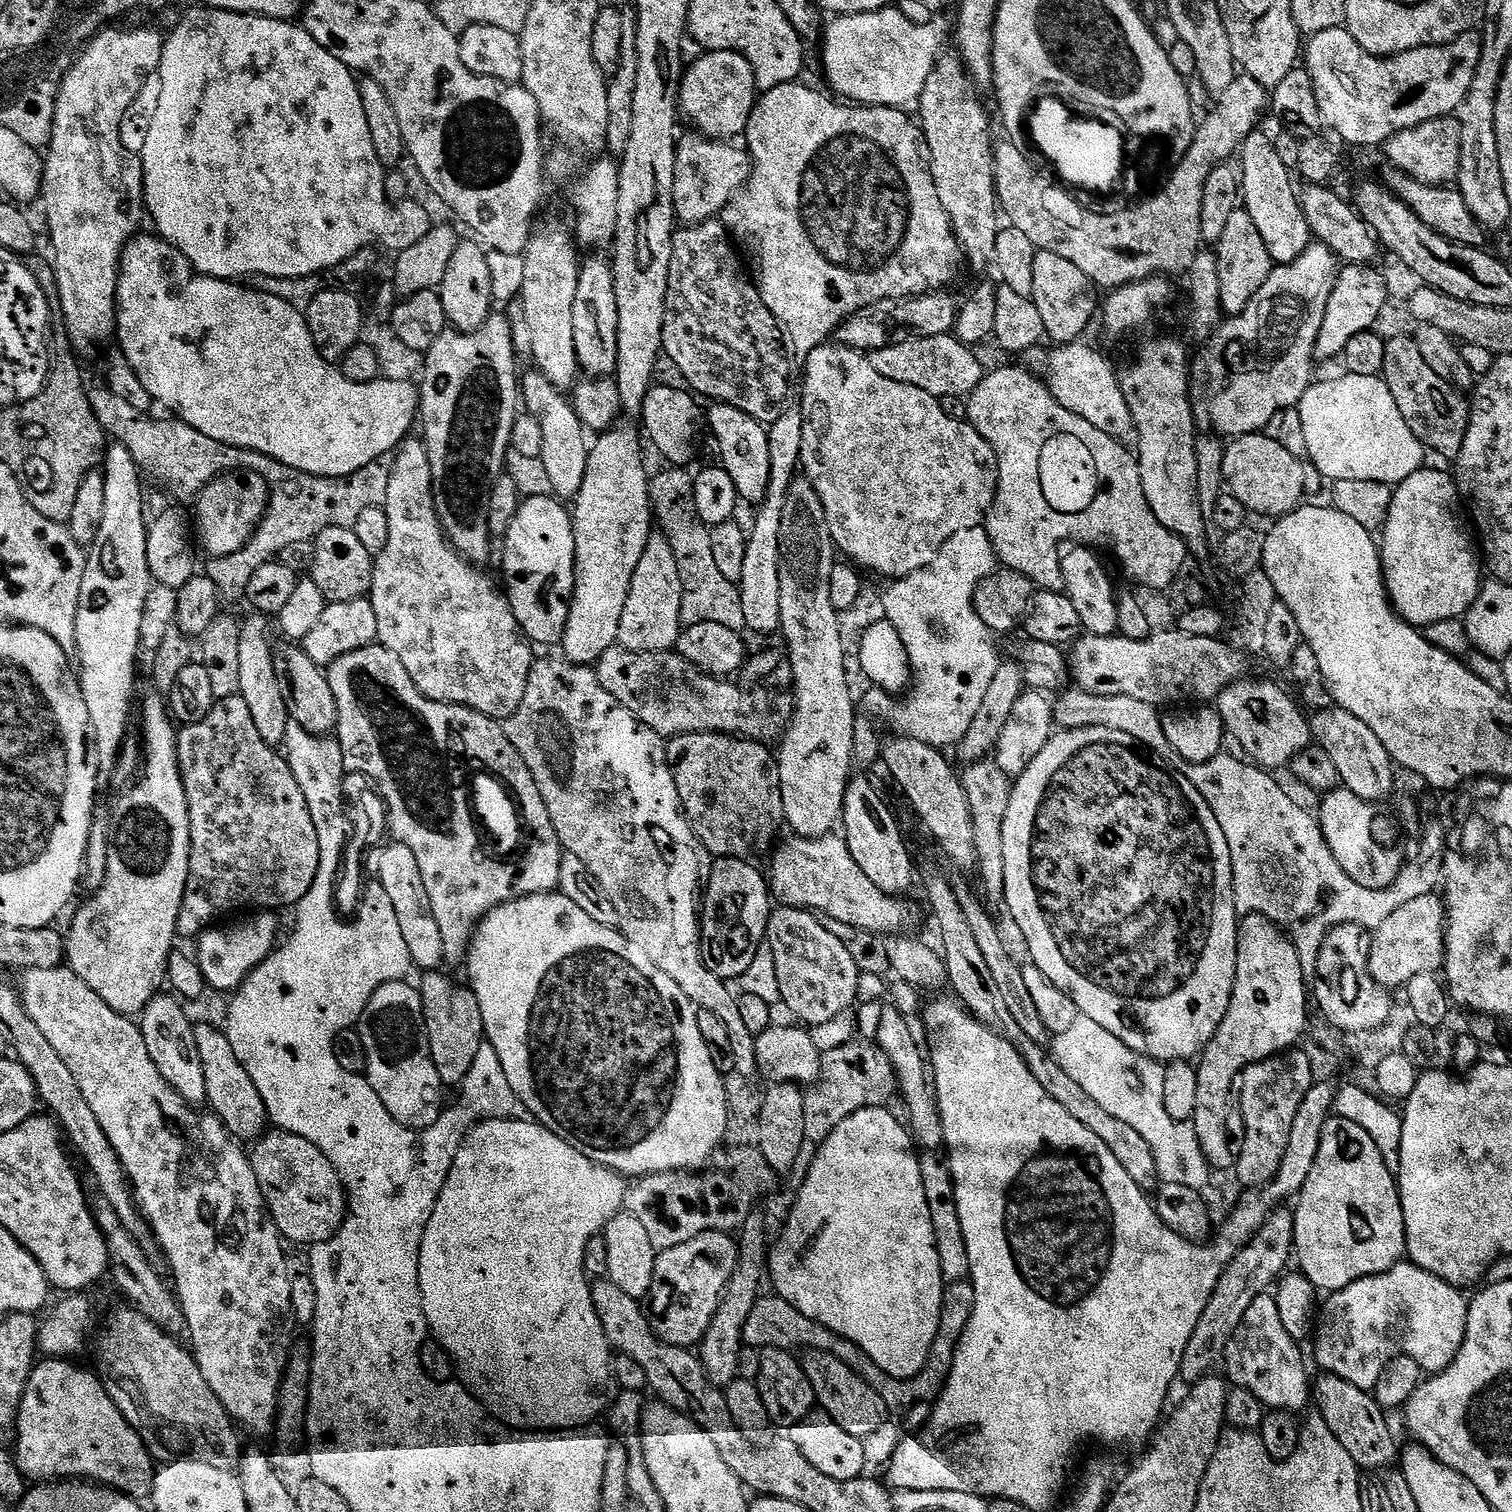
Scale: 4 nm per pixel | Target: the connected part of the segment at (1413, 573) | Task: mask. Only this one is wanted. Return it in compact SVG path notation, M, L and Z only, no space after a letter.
M1383 568L1384 590L1401 620L1413 626L1463 617L1482 587L1482 568Z

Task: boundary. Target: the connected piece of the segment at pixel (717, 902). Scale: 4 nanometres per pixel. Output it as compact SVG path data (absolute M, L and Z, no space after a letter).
M728 856L718 859L708 870L704 876L704 887L706 886L706 894L704 896L704 904L702 906L701 921L701 947L705 956L703 957L704 965L715 971L717 969L716 962L724 962L732 960L745 951L751 949L751 938L753 934L758 932L760 924L767 924L768 917L772 908L770 902L770 886L767 877L750 863L740 858L730 858Z

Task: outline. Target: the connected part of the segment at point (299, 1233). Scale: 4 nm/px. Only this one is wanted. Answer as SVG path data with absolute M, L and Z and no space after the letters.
M279 1130L269 1131L267 1134L259 1137L259 1139L255 1141L254 1147L256 1147L256 1149L251 1149L250 1152L254 1178L258 1180L260 1193L266 1203L267 1215L270 1217L271 1223L275 1224L277 1232L280 1233L285 1241L292 1239L296 1244L300 1242L304 1244L316 1244L315 1246L323 1246L327 1244L328 1241L336 1235L348 1210L348 1197L344 1191L344 1183L341 1182L340 1175L336 1172L335 1163L328 1160L326 1154L322 1154L322 1150L318 1150L318 1146L314 1146L314 1142L306 1142L306 1138L298 1138L298 1134L290 1134L289 1132L282 1132Z

